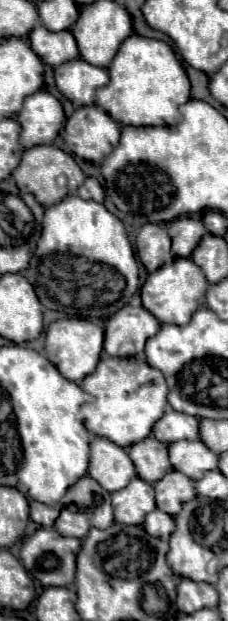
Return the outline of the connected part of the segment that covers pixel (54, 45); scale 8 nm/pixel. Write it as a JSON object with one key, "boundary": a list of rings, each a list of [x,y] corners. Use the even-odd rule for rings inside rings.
{"boundary":[[[38,25],[30,33],[30,45],[38,57],[50,67],[58,67],[66,61],[78,59],[78,47],[70,31],[48,31],[44,25]]]}

